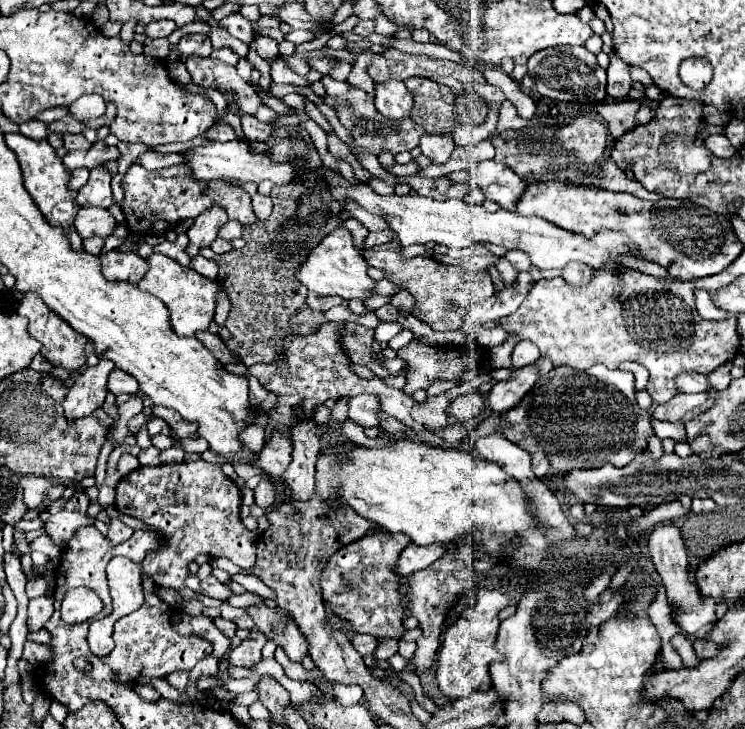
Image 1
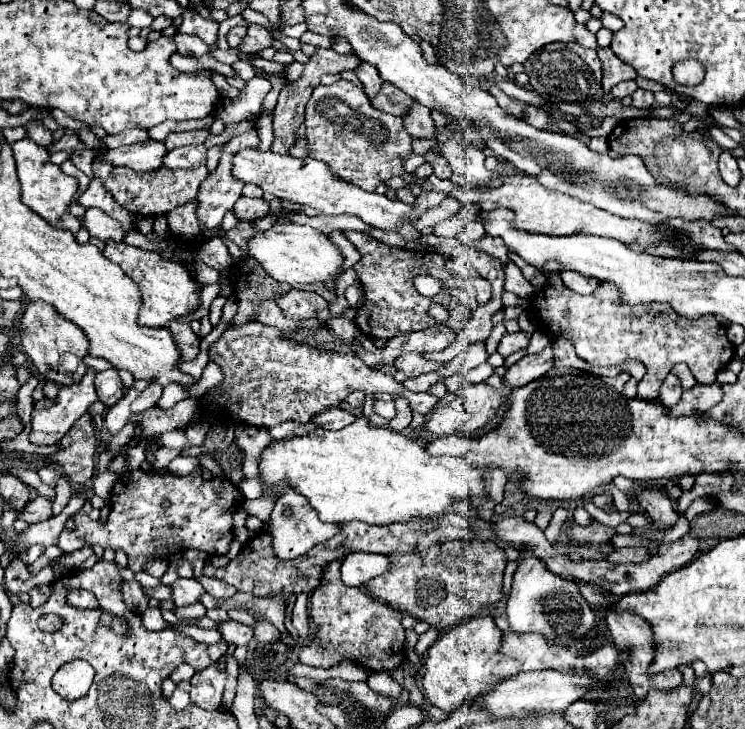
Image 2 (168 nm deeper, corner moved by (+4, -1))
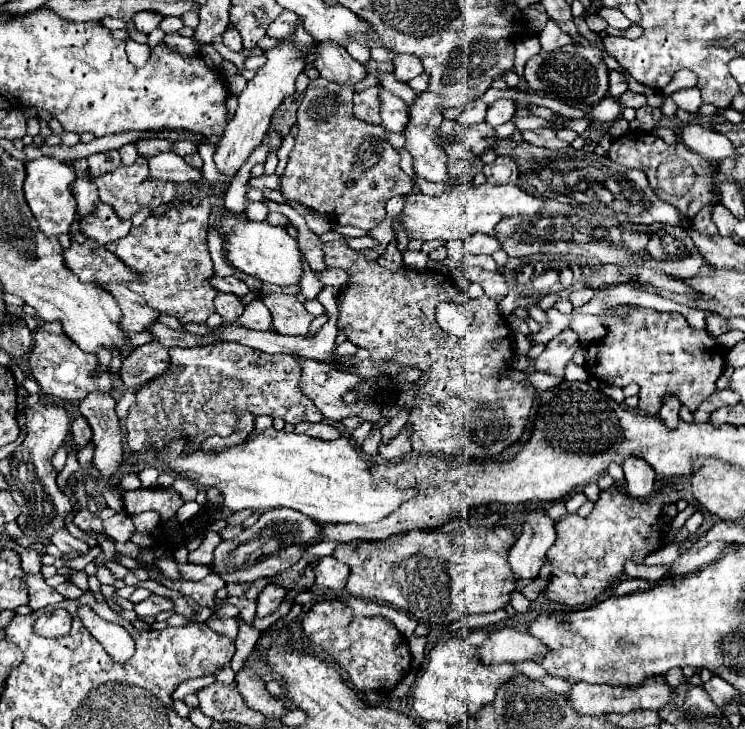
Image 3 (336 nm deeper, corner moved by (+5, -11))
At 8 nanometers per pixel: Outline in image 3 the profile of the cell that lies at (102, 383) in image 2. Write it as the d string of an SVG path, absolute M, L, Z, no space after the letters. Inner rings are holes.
M92 393L80 401L78 411L86 417L88 425L94 431L94 467L100 477L108 481L122 465L124 459L124 429L114 411L116 401L110 393Z

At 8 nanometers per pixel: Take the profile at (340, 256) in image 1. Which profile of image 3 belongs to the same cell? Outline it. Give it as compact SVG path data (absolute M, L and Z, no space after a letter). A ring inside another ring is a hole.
M224 213L218 217L216 227L224 235L224 253L226 261L234 265L234 269L258 277L264 283L274 283L280 287L288 287L300 281L304 271L304 259L298 249L298 241L288 235L284 227L272 227L268 223L256 223L242 215Z

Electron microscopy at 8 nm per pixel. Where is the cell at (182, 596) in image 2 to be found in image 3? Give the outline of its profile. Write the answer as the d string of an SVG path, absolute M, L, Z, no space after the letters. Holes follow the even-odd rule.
M150 595L142 603L134 605L136 615L152 615L152 617L158 615L160 611L168 611L168 609L172 609L172 601L166 597L160 597L160 595Z

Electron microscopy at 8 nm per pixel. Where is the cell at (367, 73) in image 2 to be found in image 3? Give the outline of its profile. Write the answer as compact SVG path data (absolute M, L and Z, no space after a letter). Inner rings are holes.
M320 41L316 45L314 67L322 73L324 79L344 85L354 85L366 75L366 67L354 61L336 41Z

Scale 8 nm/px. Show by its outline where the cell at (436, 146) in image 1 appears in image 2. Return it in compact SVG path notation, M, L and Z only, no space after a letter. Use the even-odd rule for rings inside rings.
M415 105L413 113L409 113L409 117L405 117L405 129L409 131L409 135L413 139L433 139L437 133L437 127L429 115L431 111L423 105Z

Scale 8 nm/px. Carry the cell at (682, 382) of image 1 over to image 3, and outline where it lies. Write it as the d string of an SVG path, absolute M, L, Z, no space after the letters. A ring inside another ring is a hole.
M672 397L668 403L662 405L662 409L660 409L660 413L658 413L658 419L660 419L668 429L676 429L678 423L680 423L678 411L680 411L680 401L678 401L678 397Z

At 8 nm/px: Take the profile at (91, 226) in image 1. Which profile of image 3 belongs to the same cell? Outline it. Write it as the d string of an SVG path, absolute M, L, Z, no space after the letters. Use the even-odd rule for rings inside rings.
M209 196L196 207L182 201L160 217L150 215L144 227L132 227L126 237L106 247L134 269L134 275L140 275L142 281L132 281L132 291L140 293L152 309L172 315L180 323L204 323L216 311L214 297L220 291L210 285L214 269L206 239L212 207Z

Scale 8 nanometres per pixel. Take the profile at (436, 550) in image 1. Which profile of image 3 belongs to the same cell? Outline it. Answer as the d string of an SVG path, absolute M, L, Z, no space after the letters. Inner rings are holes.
M320 557L314 567L314 575L316 575L318 587L330 589L332 593L340 593L348 579L348 565L332 557Z

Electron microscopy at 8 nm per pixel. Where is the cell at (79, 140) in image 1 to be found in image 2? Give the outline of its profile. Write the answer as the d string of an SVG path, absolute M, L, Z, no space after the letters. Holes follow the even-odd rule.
M81 149L81 151L73 151L71 153L71 161L77 169L81 169L87 177L93 177L93 171L91 171L91 163L93 163L93 157L95 157L95 151L91 149Z

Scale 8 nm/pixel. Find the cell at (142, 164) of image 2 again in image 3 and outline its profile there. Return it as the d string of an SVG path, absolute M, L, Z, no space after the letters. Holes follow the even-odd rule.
M168 151L164 155L156 155L148 159L152 179L154 181L172 181L172 183L188 183L188 185L204 185L204 177L200 169L190 167L182 157Z

